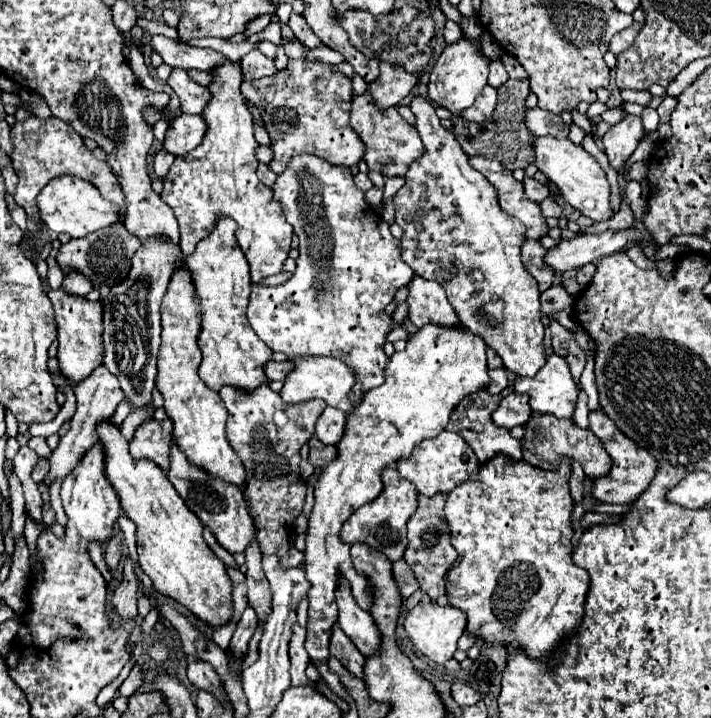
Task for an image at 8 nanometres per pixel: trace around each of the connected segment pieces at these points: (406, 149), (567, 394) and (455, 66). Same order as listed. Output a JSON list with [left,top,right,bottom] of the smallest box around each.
[[351,92,425,176],[515,354,579,418],[427,38,489,114]]

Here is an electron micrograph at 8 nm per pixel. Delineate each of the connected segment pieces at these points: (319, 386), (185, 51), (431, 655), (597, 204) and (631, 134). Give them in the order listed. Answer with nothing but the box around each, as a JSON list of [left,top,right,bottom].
[[281,358,355,412],[151,36,227,72],[403,604,467,664],[533,136,613,222],[603,116,643,172]]

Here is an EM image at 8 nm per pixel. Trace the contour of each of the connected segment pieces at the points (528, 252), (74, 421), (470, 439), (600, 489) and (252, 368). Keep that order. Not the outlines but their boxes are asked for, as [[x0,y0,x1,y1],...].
[[521,240,553,292],[43,366,123,488],[447,390,523,462],[589,410,657,504],[185,218,273,392]]

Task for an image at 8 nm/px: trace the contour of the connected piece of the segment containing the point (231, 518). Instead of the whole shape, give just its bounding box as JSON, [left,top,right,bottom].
[167,444,255,554]

